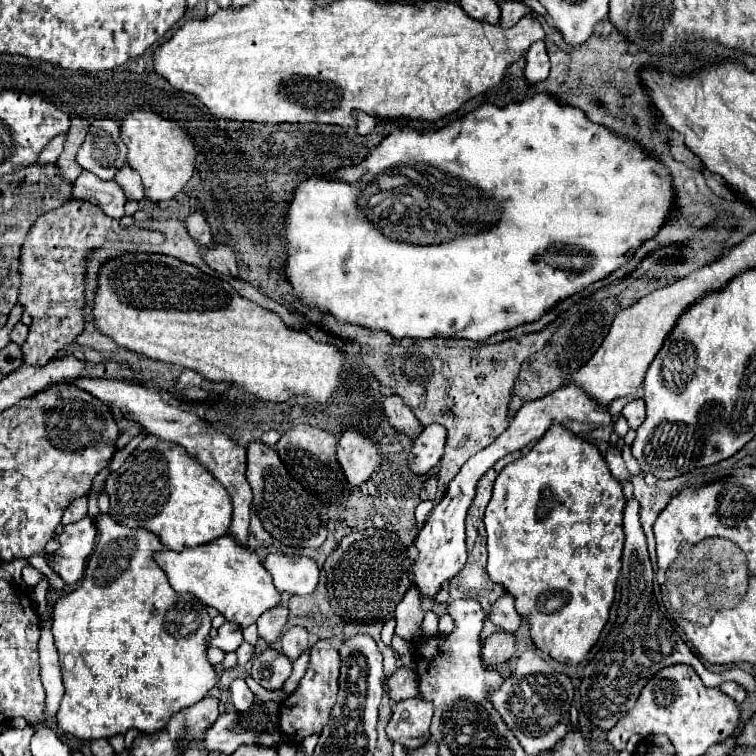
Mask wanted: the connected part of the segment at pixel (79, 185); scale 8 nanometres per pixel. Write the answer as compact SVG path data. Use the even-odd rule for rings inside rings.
M83 170L81 176L73 182L73 198L93 202L111 218L125 216L127 198L123 190L117 186L117 182L115 180L105 182L87 170Z

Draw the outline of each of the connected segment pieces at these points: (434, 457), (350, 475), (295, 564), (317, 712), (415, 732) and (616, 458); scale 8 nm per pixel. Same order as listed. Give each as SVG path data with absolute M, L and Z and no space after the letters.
M439 424L427 426L419 438L413 440L413 446L407 456L407 466L413 474L425 476L429 474L441 460L445 446L445 428Z
M349 430L341 436L337 446L337 462L351 486L363 484L369 474L379 466L377 442L365 432Z
M269 554L265 568L273 576L275 588L287 594L311 594L319 584L319 566L307 556Z
M319 640L313 646L307 674L301 678L297 690L291 696L287 696L279 708L279 728L291 742L303 742L307 736L321 732L323 726L327 724L329 712L335 704L335 696L339 690L337 684L339 666L341 666L339 652L331 646L329 640Z
M409 698L397 702L387 726L389 740L399 742L405 748L423 746L429 740L431 716L433 706L425 698Z
M609 448L605 460L607 460L607 466L609 466L609 470L613 472L613 476L619 478L619 482L631 480L631 474L629 474L629 470L625 468L625 462L623 462L623 458L621 458L621 454L619 454L617 448Z

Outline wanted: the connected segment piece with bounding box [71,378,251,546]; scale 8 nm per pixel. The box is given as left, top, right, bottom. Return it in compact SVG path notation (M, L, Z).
M77 378L77 382L71 382L73 386L93 394L103 404L119 408L121 414L137 424L141 424L149 434L159 436L165 442L173 442L183 446L193 458L197 458L231 494L233 498L233 520L231 520L231 536L247 546L247 530L249 530L249 508L251 508L251 486L245 478L245 466L247 466L247 450L245 446L231 440L225 432L215 430L201 408L195 406L183 406L173 404L163 398L161 392L149 390L147 386L133 384L127 380L111 380L111 378Z

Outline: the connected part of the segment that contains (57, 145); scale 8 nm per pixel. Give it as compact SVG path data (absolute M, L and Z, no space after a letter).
M65 134L55 136L55 138L51 140L51 144L41 152L41 156L39 156L37 164L53 164L53 162L59 158L59 154L61 154L63 144L65 144Z

